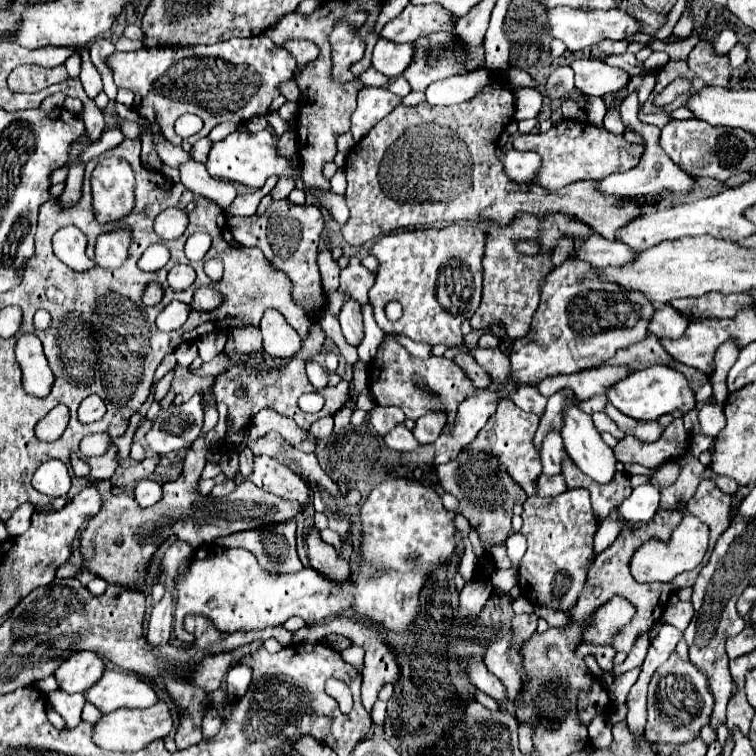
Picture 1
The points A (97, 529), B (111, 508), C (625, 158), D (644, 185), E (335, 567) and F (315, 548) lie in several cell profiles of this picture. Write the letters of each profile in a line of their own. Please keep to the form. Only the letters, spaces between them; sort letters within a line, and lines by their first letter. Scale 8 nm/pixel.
A B
C
D
E F

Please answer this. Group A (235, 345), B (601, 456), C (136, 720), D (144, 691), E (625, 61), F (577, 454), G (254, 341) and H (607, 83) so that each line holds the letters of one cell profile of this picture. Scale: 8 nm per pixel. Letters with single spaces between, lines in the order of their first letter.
A G
B F
C
D
E
H

